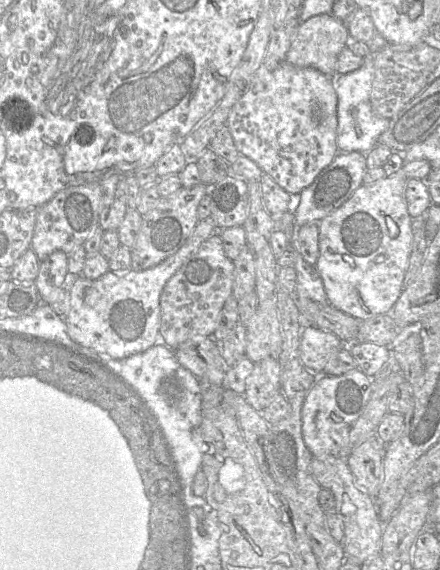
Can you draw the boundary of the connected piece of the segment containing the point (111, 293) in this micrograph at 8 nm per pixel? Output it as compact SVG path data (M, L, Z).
M212 217L199 220L185 243L158 265L142 270L113 273L96 280L79 276L70 289L70 310L65 317L69 337L102 356L123 359L141 353L159 341L160 296L167 281L198 247L216 232Z

